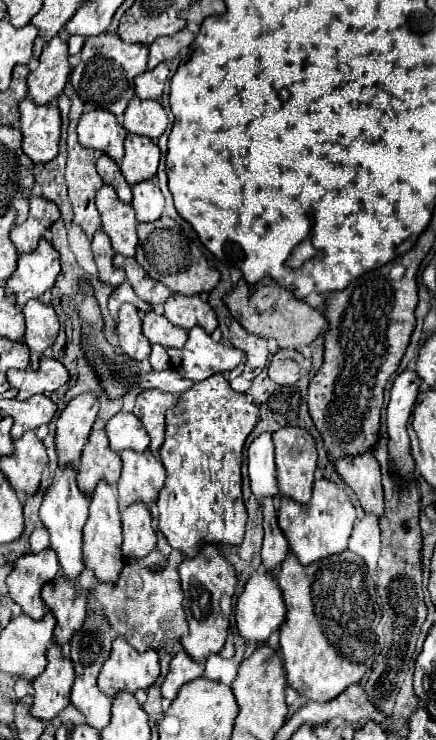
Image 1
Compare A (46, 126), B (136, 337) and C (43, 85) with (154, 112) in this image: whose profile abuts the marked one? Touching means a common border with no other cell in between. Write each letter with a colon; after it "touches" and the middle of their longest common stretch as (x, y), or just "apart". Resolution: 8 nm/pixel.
A: apart
B: apart
C: apart

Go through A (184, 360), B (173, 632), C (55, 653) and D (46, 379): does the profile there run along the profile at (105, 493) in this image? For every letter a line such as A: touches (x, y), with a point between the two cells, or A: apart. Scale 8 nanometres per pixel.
A: apart
B: touches (118, 574)
C: apart
D: apart

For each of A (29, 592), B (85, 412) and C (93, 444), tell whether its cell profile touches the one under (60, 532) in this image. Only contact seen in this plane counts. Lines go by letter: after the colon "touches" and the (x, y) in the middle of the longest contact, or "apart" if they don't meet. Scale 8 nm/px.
A: touches (55, 556)
B: touches (68, 465)
C: touches (78, 483)

